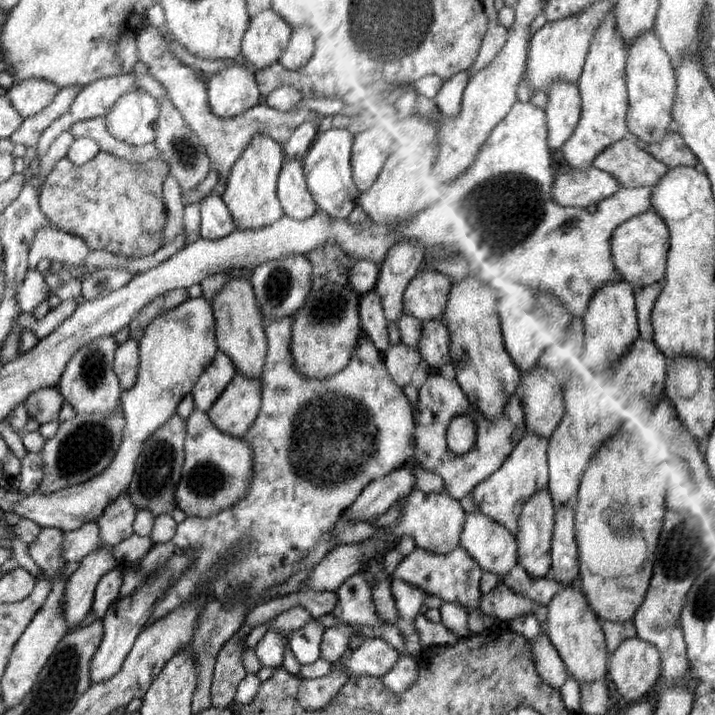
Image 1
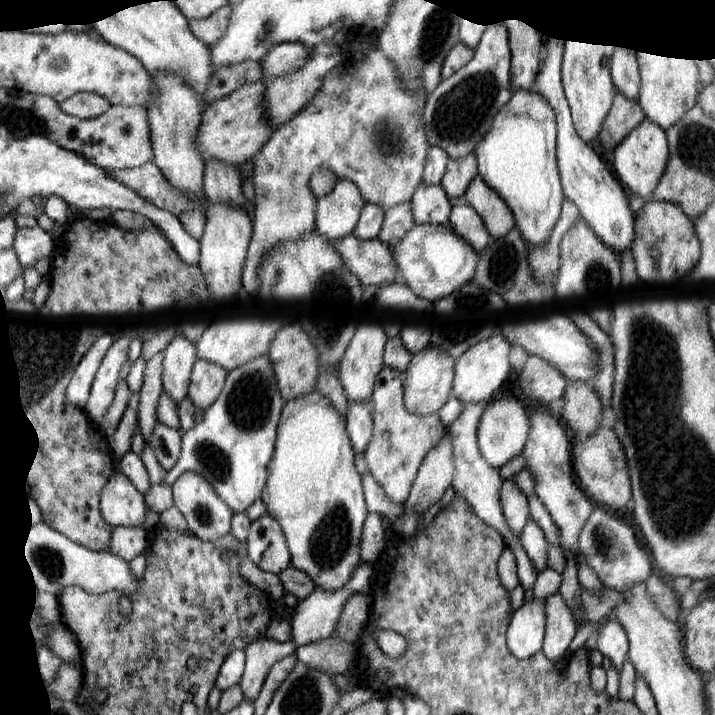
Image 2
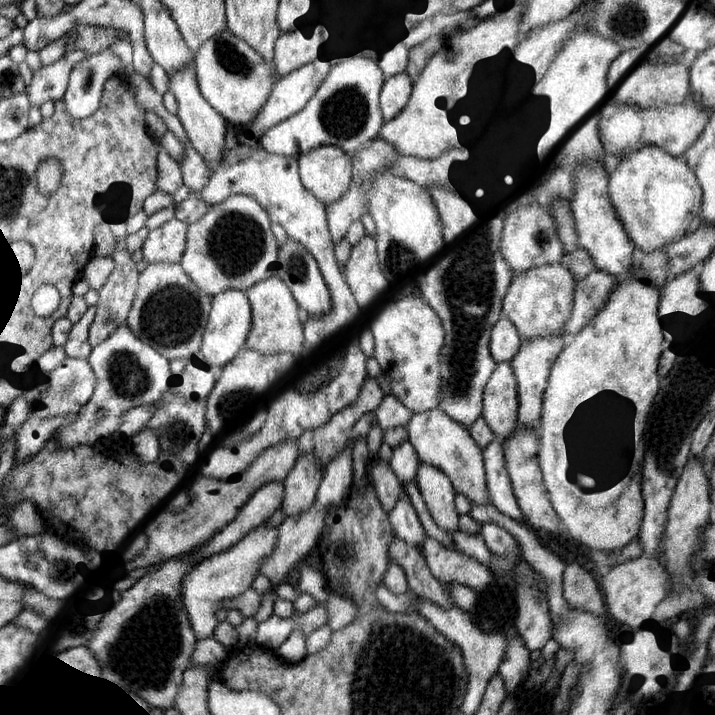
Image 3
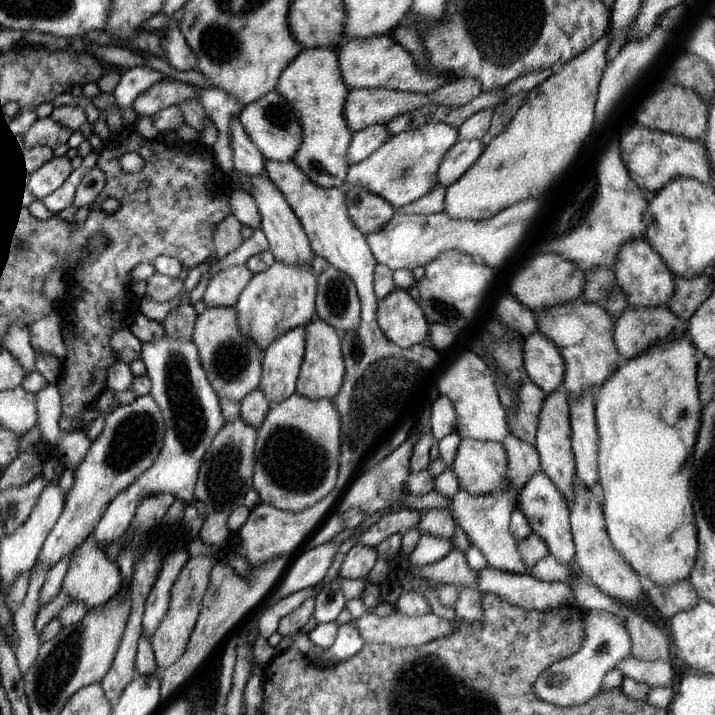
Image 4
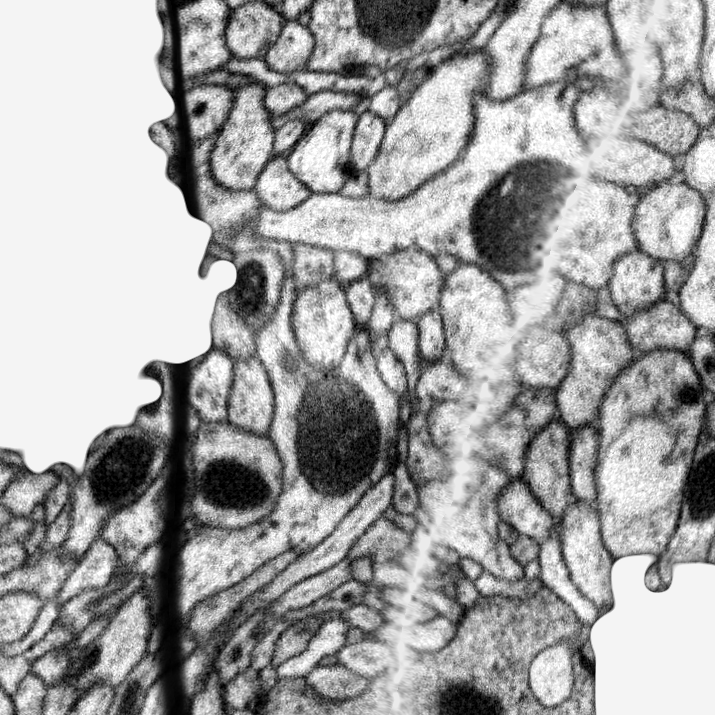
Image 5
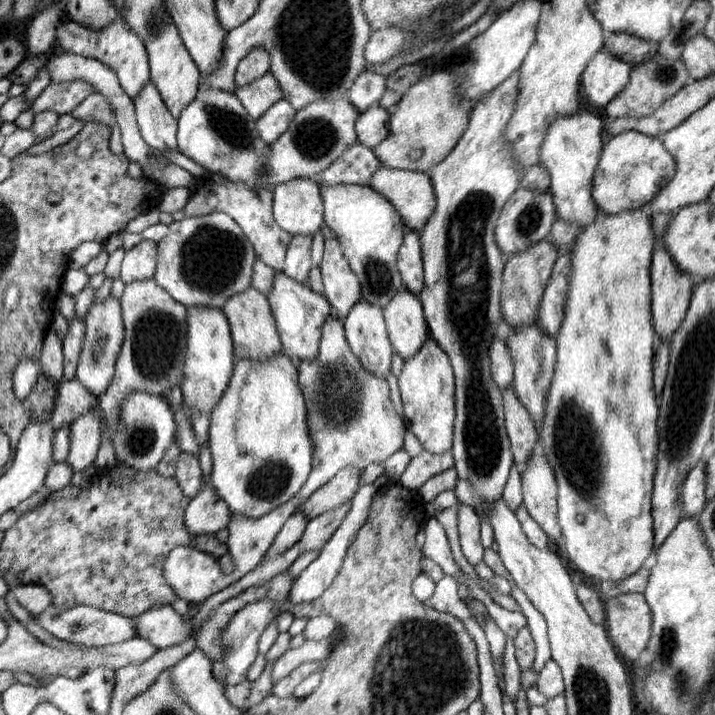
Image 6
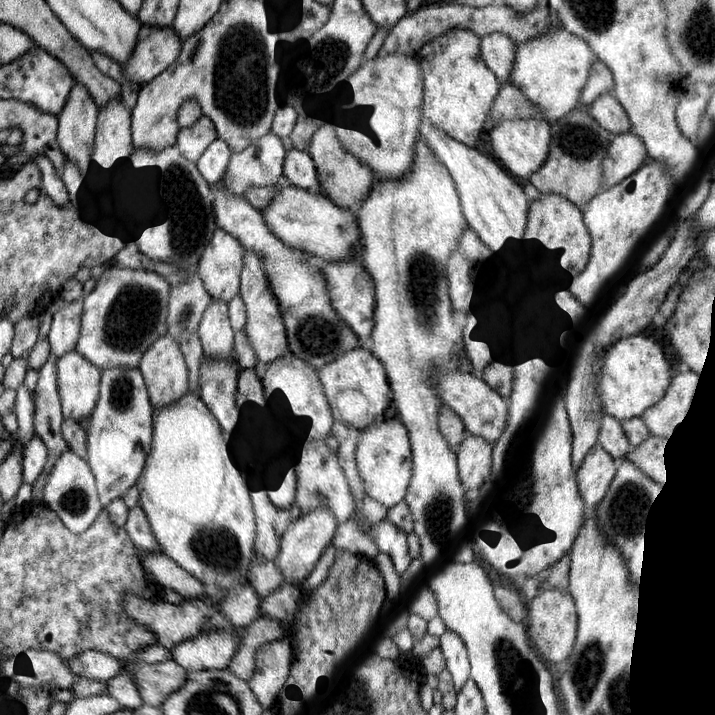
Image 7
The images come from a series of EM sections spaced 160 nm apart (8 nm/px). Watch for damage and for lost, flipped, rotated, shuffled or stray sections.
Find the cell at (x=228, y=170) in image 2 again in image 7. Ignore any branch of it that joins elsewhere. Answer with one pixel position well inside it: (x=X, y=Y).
(x=9, y=0)

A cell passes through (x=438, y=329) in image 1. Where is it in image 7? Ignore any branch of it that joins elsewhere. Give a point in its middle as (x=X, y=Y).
(x=350, y=282)

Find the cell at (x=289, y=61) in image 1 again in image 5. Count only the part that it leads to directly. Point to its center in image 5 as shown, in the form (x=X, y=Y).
(x=292, y=52)

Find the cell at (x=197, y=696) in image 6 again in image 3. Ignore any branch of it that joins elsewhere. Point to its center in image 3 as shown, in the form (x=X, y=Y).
(x=225, y=576)

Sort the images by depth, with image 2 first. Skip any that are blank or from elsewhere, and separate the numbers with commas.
2, 7, 6, 3, 4, 5, 1

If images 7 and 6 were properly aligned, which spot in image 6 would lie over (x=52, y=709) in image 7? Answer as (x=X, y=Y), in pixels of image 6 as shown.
(x=88, y=669)

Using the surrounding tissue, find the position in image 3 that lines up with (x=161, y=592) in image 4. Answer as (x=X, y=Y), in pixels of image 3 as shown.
(x=103, y=533)

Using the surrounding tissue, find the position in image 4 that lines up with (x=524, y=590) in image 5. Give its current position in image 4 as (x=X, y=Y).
(x=530, y=595)

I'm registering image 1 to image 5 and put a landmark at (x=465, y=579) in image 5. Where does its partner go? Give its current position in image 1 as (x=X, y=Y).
(x=437, y=624)

